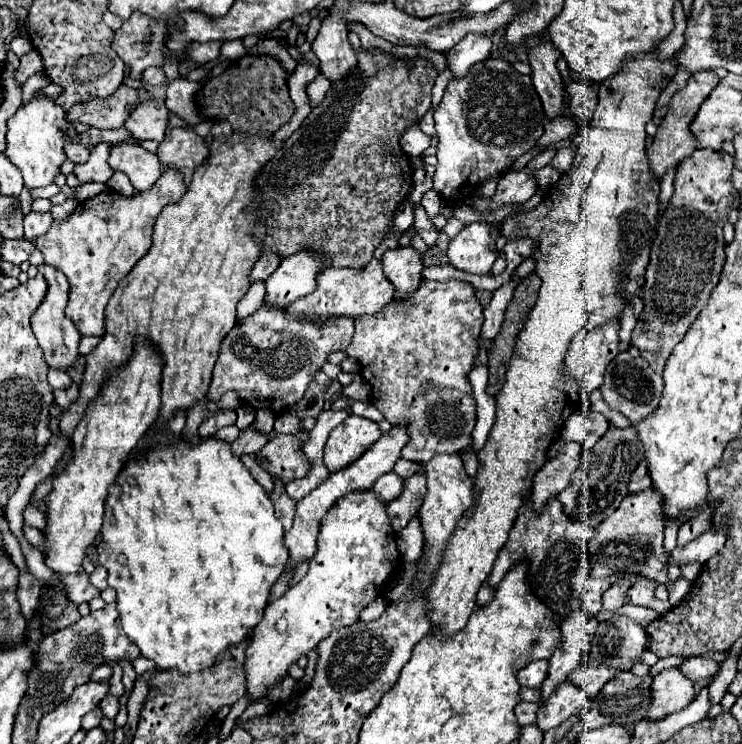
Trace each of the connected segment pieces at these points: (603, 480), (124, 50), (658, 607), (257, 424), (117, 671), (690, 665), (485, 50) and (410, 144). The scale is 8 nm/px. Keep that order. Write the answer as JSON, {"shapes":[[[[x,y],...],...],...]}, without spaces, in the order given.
{"shapes":[[[[628,426],[624,430],[610,428],[596,442],[594,452],[600,452],[600,464],[596,468],[588,468],[588,464],[584,464],[584,468],[574,472],[574,478],[568,484],[568,488],[564,488],[558,494],[564,514],[570,520],[584,522],[590,528],[596,528],[596,524],[600,524],[608,514],[612,514],[620,506],[620,502],[628,496],[628,482],[632,468],[636,468],[636,464],[642,460],[636,428],[634,426]]],[[[134,14],[122,28],[116,30],[112,48],[130,66],[130,78],[140,80],[144,68],[148,66],[162,66],[164,52],[146,52],[146,44],[150,42],[150,20],[144,16]]],[[[640,578],[632,590],[628,590],[626,594],[626,602],[628,604],[638,604],[638,606],[646,606],[646,608],[652,608],[660,614],[668,612],[668,608],[672,608],[670,602],[660,602],[654,598],[654,588],[656,588],[656,582],[652,580],[646,580],[646,578]]],[[[267,408],[259,409],[256,411],[253,426],[261,433],[268,434],[273,429],[275,419],[276,416],[271,410]]],[[[106,660],[105,663],[113,668],[113,673],[109,681],[109,694],[119,698],[125,692],[122,683],[122,668],[116,662],[111,660]]],[[[700,656],[700,658],[688,658],[682,666],[680,666],[680,670],[690,678],[690,680],[702,680],[702,678],[712,678],[712,676],[716,676],[718,674],[718,670],[720,670],[720,662],[716,662],[716,660],[712,660],[712,658],[704,658],[704,656]]],[[[466,36],[454,48],[448,50],[446,54],[448,70],[456,80],[464,78],[476,62],[482,62],[484,58],[490,56],[490,48],[492,42],[488,36]]],[[[414,126],[408,128],[408,132],[404,132],[400,145],[410,156],[420,156],[430,146],[430,136],[426,136],[418,126]]]]}

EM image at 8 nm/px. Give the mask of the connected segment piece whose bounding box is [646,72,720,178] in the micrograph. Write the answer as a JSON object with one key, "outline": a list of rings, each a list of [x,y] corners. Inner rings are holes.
{"outline":[[[702,72],[702,84],[696,82],[696,78],[690,78],[688,84],[672,96],[672,100],[670,100],[670,104],[668,104],[668,112],[666,112],[666,124],[664,124],[662,128],[658,128],[656,136],[652,136],[650,142],[646,144],[646,158],[648,158],[650,170],[652,170],[652,174],[654,174],[656,178],[662,178],[670,168],[676,168],[686,156],[690,156],[690,154],[698,148],[698,144],[696,144],[696,140],[692,138],[688,126],[690,126],[692,118],[696,116],[700,104],[702,104],[702,102],[708,98],[708,94],[718,86],[718,82],[720,82],[720,80],[718,80],[718,76],[716,76],[714,72]]]}

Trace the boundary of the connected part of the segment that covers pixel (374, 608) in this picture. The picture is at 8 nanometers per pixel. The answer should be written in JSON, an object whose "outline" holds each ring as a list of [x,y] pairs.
{"outline":[[[380,596],[380,598],[378,598],[376,602],[372,602],[366,610],[362,610],[360,620],[364,620],[364,622],[372,622],[372,620],[376,620],[378,616],[382,616],[384,610],[386,610],[386,602],[384,602],[384,598]]]}

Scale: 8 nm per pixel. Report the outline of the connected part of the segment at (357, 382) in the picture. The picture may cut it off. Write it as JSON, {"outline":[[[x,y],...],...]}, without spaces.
{"outline":[[[356,374],[356,376],[354,376],[354,380],[352,380],[352,384],[350,384],[350,386],[344,386],[344,388],[342,388],[342,394],[346,394],[346,396],[348,396],[348,398],[352,398],[352,400],[360,400],[360,402],[370,400],[368,384],[364,382],[364,378],[362,378],[360,374]]]}

